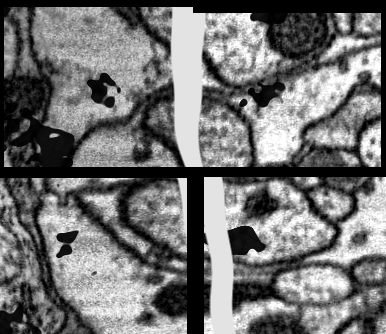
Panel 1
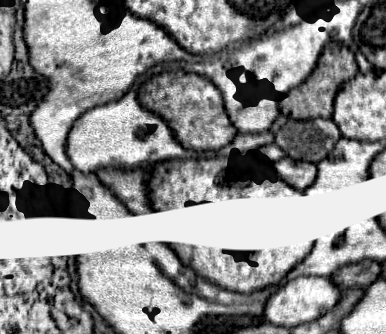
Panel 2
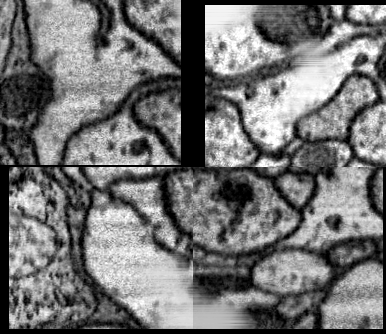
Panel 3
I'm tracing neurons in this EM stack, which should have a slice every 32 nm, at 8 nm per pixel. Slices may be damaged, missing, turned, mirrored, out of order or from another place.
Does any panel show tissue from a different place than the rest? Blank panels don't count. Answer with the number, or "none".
none

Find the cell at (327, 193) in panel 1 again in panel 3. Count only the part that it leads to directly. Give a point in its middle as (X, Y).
(298, 189)

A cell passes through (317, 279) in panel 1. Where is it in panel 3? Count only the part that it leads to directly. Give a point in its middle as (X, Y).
(286, 273)

